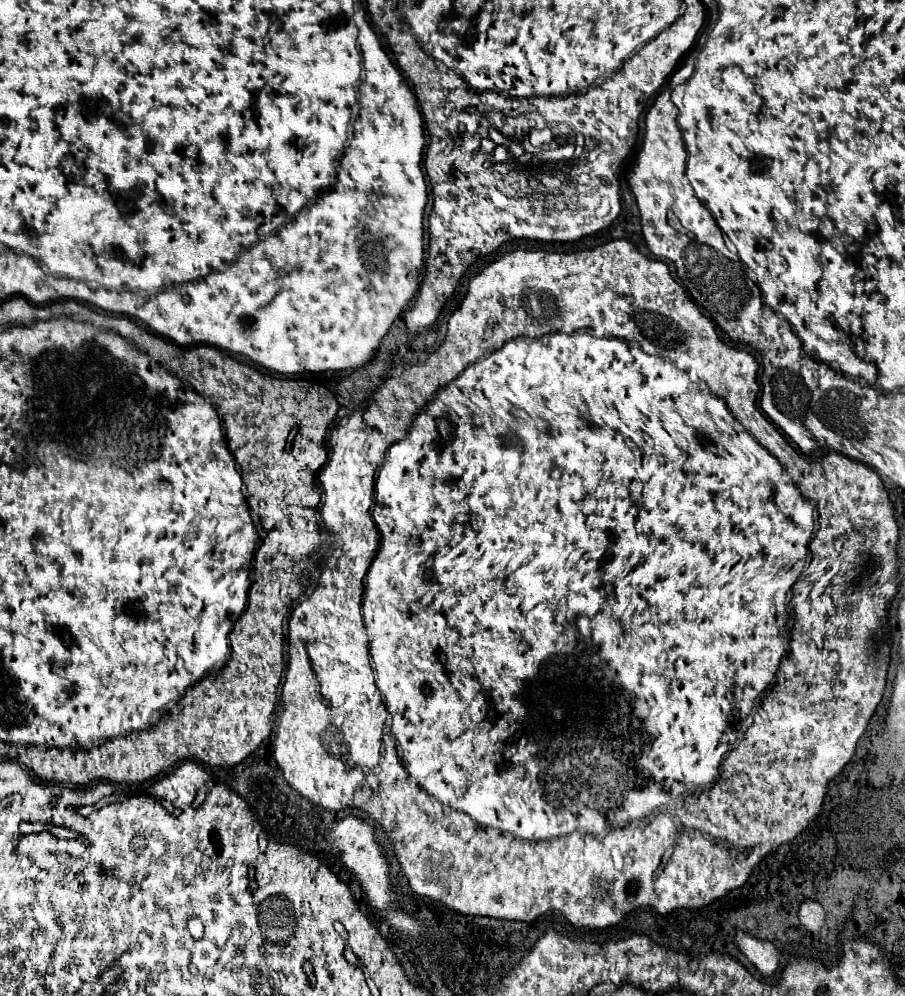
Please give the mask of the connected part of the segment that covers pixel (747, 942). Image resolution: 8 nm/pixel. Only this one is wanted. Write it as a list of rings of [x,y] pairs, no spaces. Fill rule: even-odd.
[[[744,932],[736,934],[736,942],[742,954],[758,968],[762,976],[772,976],[778,970],[778,950],[774,948],[774,944],[752,938]]]

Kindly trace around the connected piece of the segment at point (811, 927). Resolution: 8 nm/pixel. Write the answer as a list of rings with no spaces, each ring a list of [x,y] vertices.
[[[806,900],[800,910],[798,910],[798,918],[802,922],[802,926],[812,934],[812,936],[820,936],[822,934],[822,926],[826,922],[826,912],[818,902]]]

